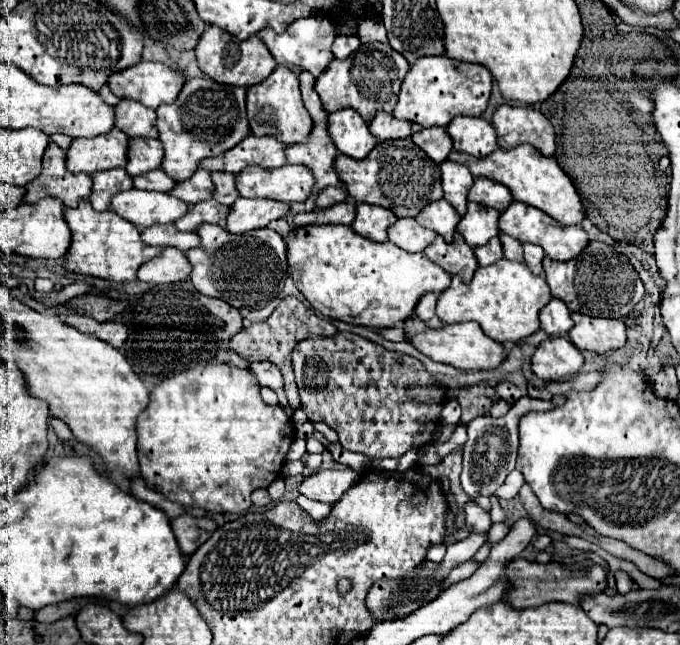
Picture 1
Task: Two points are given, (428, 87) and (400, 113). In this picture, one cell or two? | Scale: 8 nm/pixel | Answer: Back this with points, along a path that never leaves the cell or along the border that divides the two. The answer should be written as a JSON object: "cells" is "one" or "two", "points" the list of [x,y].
{"cells":"one","points":[[419,104]]}

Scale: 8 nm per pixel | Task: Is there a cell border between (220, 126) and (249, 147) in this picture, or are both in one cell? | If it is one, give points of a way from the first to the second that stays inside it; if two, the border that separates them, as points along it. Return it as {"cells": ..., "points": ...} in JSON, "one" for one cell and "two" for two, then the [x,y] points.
{"cells":"two","points":[[198,168],[199,163],[203,159],[216,157],[225,153],[225,151],[230,151],[247,135],[251,134]]}

